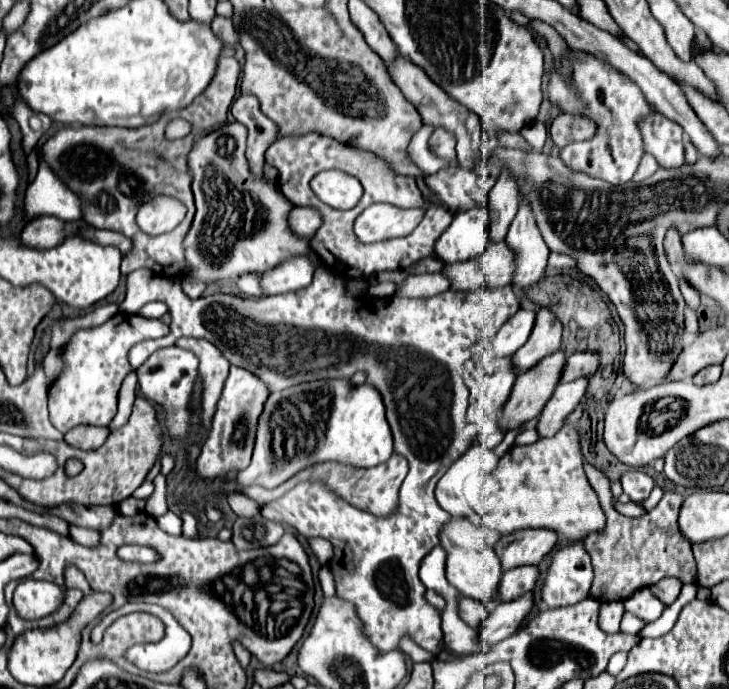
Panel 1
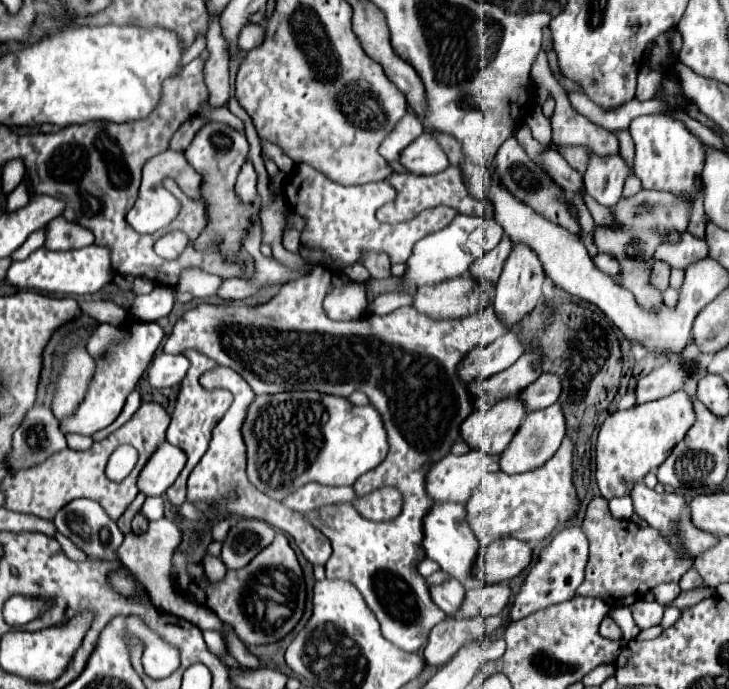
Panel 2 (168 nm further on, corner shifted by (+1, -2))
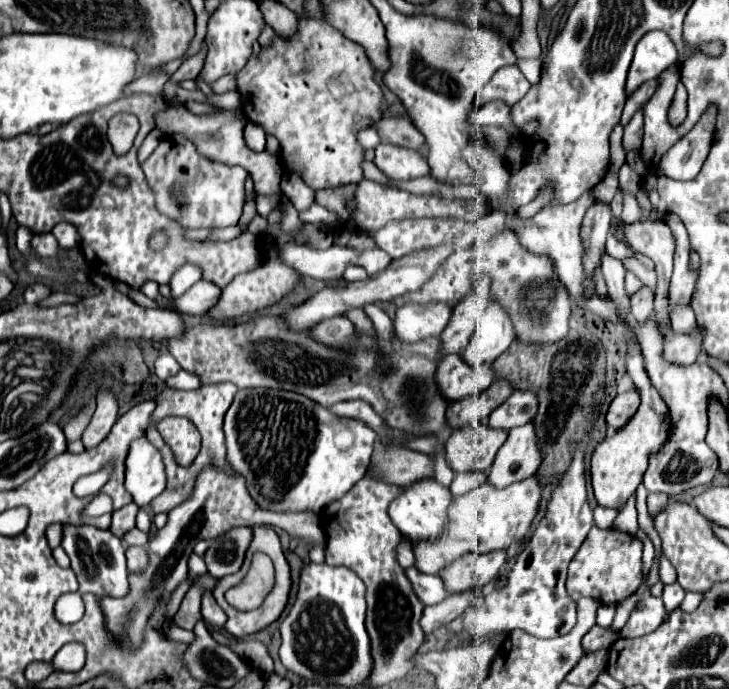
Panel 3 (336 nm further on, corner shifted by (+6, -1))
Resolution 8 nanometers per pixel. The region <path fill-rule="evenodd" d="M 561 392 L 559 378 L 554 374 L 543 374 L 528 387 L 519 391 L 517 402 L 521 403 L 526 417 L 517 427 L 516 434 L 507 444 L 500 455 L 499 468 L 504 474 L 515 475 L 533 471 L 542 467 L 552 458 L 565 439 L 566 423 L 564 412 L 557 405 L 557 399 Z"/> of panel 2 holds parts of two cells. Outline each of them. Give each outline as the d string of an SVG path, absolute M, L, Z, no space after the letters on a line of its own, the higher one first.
M543 374L528 387L519 391L517 402L521 403L526 413L535 413L557 404L561 392L559 378L554 374Z
M557 404L535 413L526 413L521 425L517 427L516 434L507 444L500 455L499 468L504 474L515 475L533 471L542 467L552 458L565 439L566 423L564 412Z

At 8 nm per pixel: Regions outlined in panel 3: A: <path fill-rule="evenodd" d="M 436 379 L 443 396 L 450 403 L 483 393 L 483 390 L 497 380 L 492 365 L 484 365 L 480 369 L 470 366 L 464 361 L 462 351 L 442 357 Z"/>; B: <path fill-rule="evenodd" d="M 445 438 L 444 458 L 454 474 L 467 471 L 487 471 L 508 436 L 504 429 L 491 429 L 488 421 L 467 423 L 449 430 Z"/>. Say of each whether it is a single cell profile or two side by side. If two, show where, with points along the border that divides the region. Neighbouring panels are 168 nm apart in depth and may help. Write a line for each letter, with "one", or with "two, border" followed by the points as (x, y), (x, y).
A: one
B: one

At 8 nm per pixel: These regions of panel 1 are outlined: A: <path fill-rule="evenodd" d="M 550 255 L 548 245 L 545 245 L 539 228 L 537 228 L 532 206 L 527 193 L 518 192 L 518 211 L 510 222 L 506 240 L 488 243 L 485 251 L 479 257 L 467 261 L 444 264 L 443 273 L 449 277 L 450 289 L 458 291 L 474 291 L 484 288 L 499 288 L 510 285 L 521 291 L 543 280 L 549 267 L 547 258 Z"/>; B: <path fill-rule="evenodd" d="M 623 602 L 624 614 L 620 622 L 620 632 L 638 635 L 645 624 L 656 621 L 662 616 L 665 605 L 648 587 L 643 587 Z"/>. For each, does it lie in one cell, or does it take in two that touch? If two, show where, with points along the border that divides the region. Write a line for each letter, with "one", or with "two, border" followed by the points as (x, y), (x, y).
A: two, border (506, 239), (506, 242), (514, 252), (515, 258), (515, 272), (512, 284)
B: two, border (624, 610), (629, 610), (646, 623)

